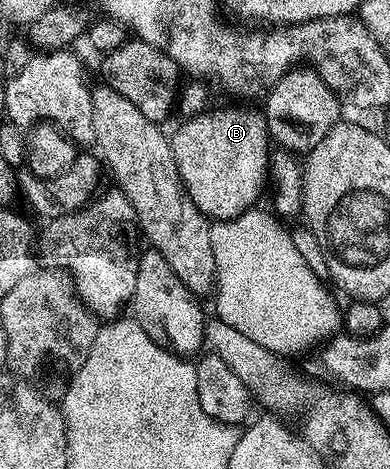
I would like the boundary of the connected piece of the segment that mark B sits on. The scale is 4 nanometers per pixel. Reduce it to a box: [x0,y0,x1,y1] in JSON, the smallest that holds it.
[170,109,271,221]

